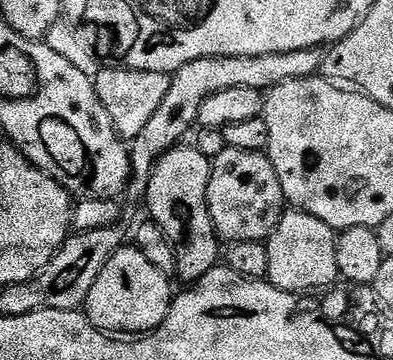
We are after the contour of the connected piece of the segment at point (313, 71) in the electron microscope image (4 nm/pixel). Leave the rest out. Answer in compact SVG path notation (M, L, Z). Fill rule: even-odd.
M307 48L286 54L262 54L261 56L227 56L226 58L198 58L198 62L190 62L177 72L171 73L170 90L166 90L166 98L162 98L162 106L146 122L142 134L135 136L130 142L130 166L132 177L128 180L126 196L132 200L143 201L148 195L150 178L154 174L154 166L171 148L185 139L188 131L193 131L198 110L210 94L219 94L222 90L234 90L234 86L250 86L250 90L267 93L268 89L282 82L291 80L311 80L324 67L324 52L320 48Z

